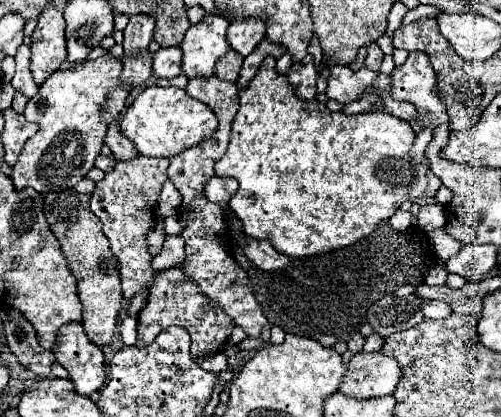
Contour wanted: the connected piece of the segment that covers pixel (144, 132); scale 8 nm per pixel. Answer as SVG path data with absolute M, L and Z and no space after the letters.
M149 86L145 88L135 102L127 108L121 120L121 132L125 138L135 142L139 154L143 156L157 156L157 158L171 158L199 142L211 138L217 130L217 118L211 108L195 98L191 98L185 90L169 86Z

